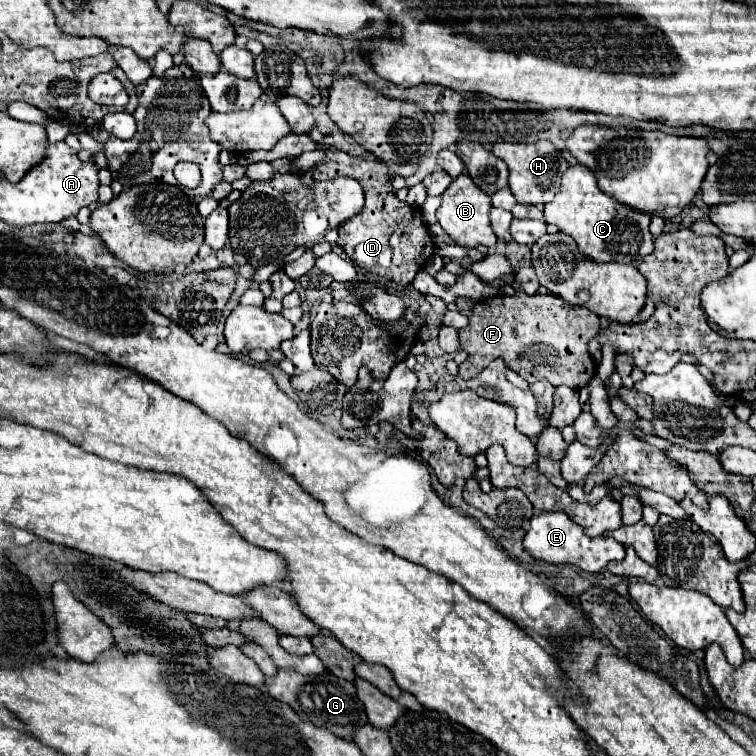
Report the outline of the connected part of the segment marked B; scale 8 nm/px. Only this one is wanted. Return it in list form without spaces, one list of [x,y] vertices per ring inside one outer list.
[[[461,174],[459,178],[453,180],[453,184],[445,190],[441,196],[441,206],[437,210],[437,222],[441,228],[461,246],[465,248],[475,248],[477,244],[485,244],[487,248],[493,248],[497,242],[497,236],[489,224],[489,210],[491,210],[491,198],[481,192],[473,180],[467,174]]]

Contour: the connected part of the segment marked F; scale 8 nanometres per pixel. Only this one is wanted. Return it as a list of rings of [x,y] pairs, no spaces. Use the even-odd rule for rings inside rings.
[[[515,292],[511,296],[495,296],[495,298],[479,300],[477,304],[473,304],[473,314],[469,318],[469,324],[463,330],[459,330],[461,346],[469,352],[469,358],[461,364],[459,376],[463,380],[469,380],[469,378],[477,376],[491,360],[501,358],[507,368],[517,372],[529,384],[533,384],[541,378],[547,378],[553,386],[569,386],[573,390],[587,386],[589,380],[595,376],[595,362],[591,360],[587,342],[591,338],[597,338],[601,332],[599,316],[593,314],[585,306],[569,304],[571,308],[565,308],[565,304],[569,304],[569,302],[565,302],[563,298],[553,296],[553,294],[527,296],[523,292]]]

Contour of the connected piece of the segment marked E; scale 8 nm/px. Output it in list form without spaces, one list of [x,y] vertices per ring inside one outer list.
[[[543,512],[539,516],[535,514],[531,520],[531,528],[525,534],[523,546],[537,560],[551,562],[551,564],[575,564],[587,572],[599,572],[609,562],[613,560],[621,562],[625,558],[625,546],[619,544],[615,538],[605,538],[605,536],[589,538],[585,536],[583,528],[573,524],[569,516],[565,516],[563,512]]]

